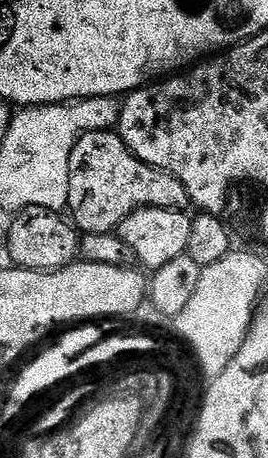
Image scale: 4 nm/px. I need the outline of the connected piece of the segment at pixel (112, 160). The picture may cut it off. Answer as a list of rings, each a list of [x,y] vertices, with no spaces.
[[[115,130],[83,133],[73,146],[73,154],[69,154],[69,170],[66,211],[83,234],[115,232],[122,220],[138,208],[159,207],[186,213],[192,207],[185,186],[173,174],[141,162]]]

